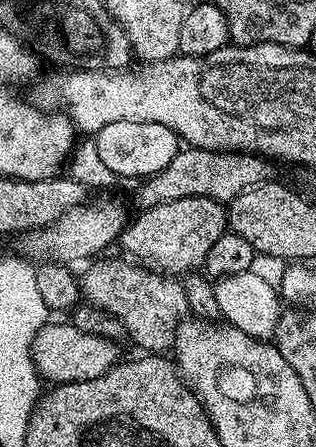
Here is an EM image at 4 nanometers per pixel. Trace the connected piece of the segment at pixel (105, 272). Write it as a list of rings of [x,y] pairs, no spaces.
[[[96,258],[79,277],[83,299],[122,322],[125,337],[148,354],[164,354],[175,345],[180,321],[189,315],[186,294],[179,279],[140,262]]]

